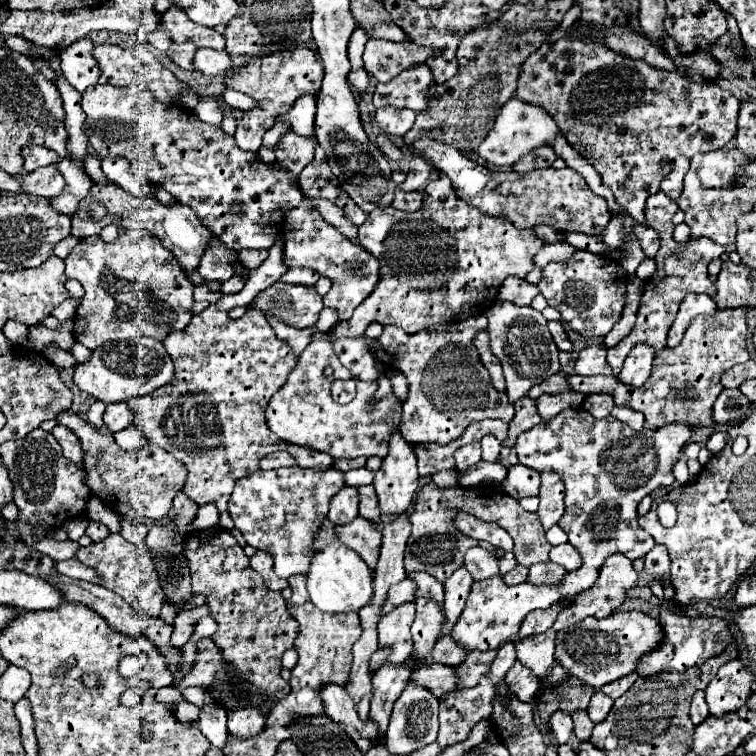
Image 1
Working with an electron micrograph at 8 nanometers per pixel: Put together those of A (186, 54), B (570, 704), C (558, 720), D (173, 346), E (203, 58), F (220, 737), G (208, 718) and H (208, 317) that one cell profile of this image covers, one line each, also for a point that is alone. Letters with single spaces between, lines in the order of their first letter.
A
B
C
D H
E
F G

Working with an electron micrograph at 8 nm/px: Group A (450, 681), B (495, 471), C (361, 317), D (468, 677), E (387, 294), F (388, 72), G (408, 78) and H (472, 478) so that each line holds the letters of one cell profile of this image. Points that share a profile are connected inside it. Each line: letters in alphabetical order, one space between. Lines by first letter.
A
B H
C E
D
F
G

